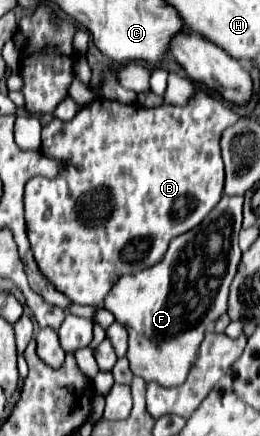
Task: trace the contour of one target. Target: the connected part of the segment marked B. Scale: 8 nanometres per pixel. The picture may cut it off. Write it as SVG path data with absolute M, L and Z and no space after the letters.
M195 89L193 97L185 105L159 105L159 107L141 107L137 103L123 105L111 99L95 99L89 105L85 105L69 123L63 123L59 119L53 119L43 127L43 153L51 155L57 161L65 161L67 167L55 177L55 179L43 179L43 177L33 177L25 185L25 221L27 221L27 235L33 247L33 255L37 265L41 267L41 273L55 285L57 291L67 295L73 303L79 305L101 305L103 299L107 297L109 289L117 283L121 275L127 273L139 273L157 261L167 251L167 245L173 237L183 235L185 231L197 227L203 217L217 205L217 201L223 195L223 161L221 161L221 149L219 149L219 139L221 131L233 123L239 121L239 115L235 113L233 105L229 101L221 101L213 93L205 89Z

